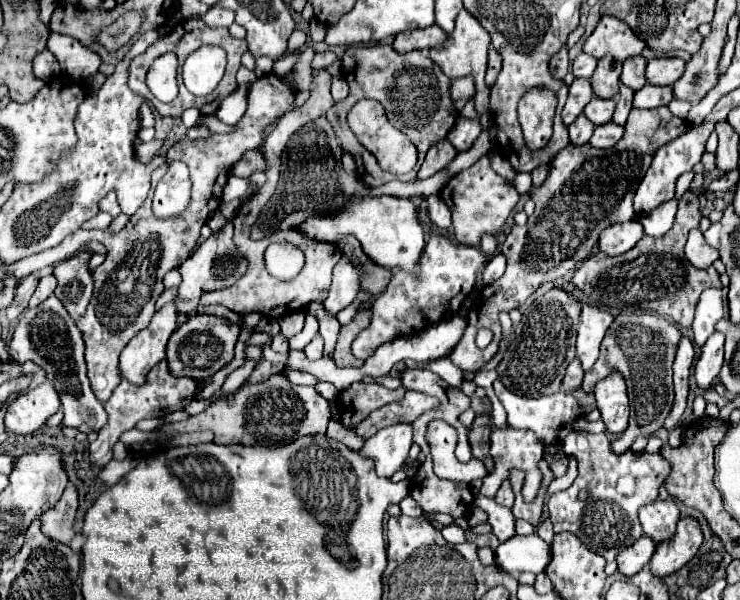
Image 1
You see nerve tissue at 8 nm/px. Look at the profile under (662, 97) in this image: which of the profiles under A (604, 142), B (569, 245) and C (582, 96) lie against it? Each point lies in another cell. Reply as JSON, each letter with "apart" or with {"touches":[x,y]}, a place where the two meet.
{"A":"apart","B":{"touches":[650,108]},"C":"apart"}

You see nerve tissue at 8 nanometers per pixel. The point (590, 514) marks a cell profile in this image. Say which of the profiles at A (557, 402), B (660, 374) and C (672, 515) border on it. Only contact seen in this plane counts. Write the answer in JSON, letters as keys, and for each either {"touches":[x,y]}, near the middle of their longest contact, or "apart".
{"A":{"touches":[564,437]},"B":{"touches":[614,451]},"C":{"touches":[638,515]}}

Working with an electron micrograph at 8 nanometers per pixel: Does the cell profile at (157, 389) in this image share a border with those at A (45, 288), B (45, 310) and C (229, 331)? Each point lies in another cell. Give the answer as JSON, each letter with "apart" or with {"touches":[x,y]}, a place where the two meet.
{"A":"apart","B":{"touches":[107,416]},"C":{"touches":[179,376]}}

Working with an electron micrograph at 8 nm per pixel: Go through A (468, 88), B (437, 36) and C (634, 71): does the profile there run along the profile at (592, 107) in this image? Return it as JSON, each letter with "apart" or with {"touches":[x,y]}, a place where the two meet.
{"A":"apart","B":"apart","C":"apart"}

